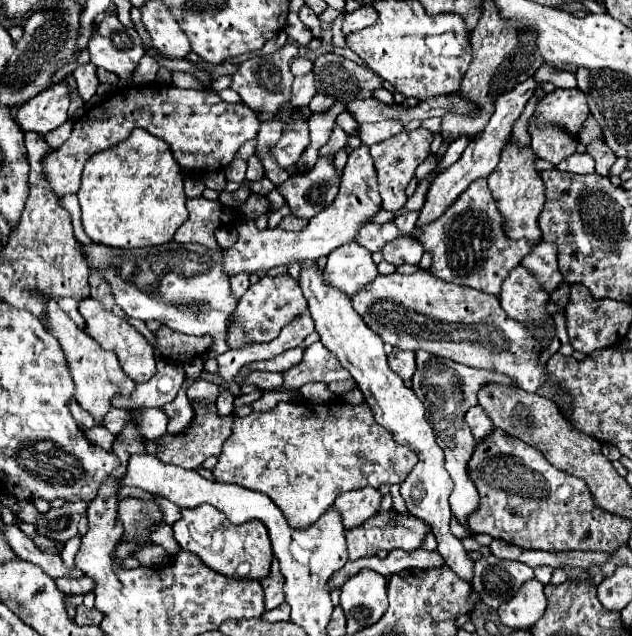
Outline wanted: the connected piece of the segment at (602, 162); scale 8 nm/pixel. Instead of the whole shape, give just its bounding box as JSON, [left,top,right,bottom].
[587,139,615,176]

